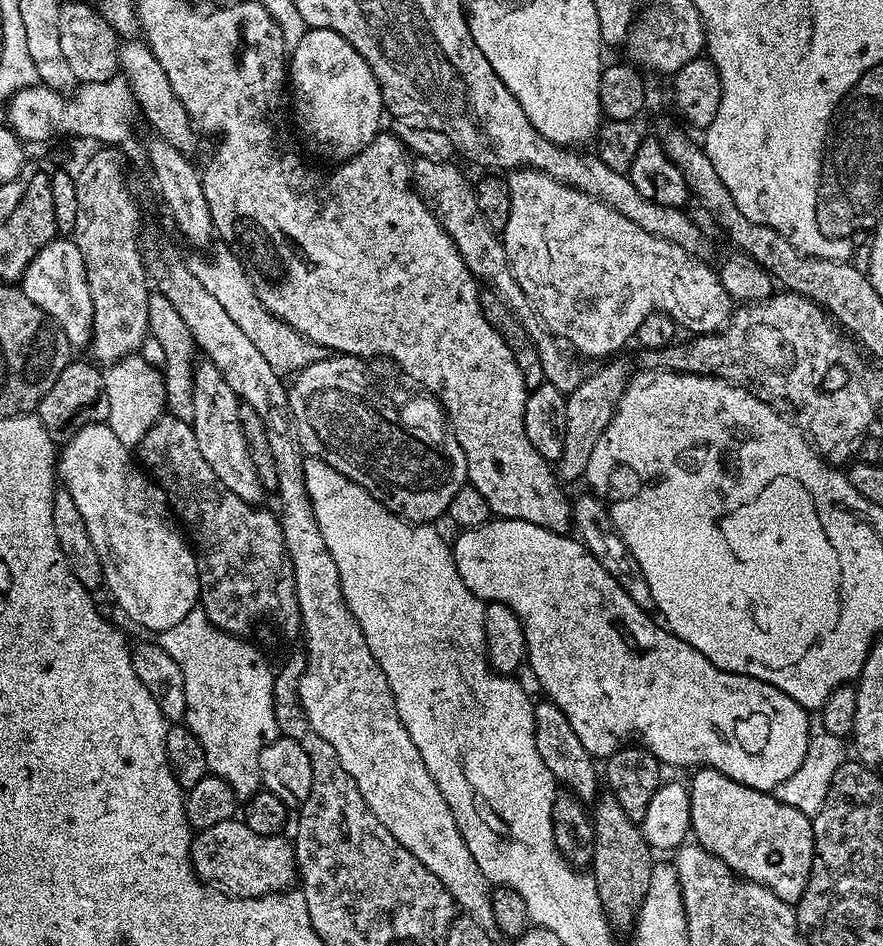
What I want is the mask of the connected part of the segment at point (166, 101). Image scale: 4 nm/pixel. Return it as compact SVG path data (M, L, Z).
M128 38L120 44L119 71L128 81L142 116L148 119L149 126L156 131L153 133L159 139L170 142L170 146L174 146L178 151L192 154L196 148L197 129L188 116L188 111L182 106L182 102L178 102L178 98L170 86L170 78L166 78L166 74L162 70L162 62L158 62L158 58L154 58L154 54L143 39Z

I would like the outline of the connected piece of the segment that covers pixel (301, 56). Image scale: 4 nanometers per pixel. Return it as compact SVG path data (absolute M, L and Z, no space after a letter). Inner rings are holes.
M308 28L296 48L291 49L290 112L295 127L297 124L304 131L305 138L331 162L343 162L366 150L366 146L370 146L370 142L381 135L380 119L386 116L378 78L374 78L374 70L366 66L366 58L362 58L362 54L358 54L358 50L354 50L354 46L350 46L342 34L334 34L334 30L325 28Z

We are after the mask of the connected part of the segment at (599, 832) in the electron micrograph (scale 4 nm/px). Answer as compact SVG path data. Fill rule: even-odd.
M610 794L597 795L594 807L596 807L596 812L594 808L596 837L590 875L596 882L598 898L604 905L604 914L608 917L608 923L616 930L631 929L650 890L654 850L641 834L639 823L629 818L626 810L622 810L622 806L618 806L618 798Z

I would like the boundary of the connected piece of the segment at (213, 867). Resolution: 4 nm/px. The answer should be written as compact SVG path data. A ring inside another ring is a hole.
M233 818L226 822L218 822L218 826L210 826L197 831L192 837L192 868L196 875L209 886L215 886L236 898L249 896L267 896L269 892L282 892L297 883L298 869L296 866L296 849L287 835L267 836L254 834L250 826L246 826L243 819Z

